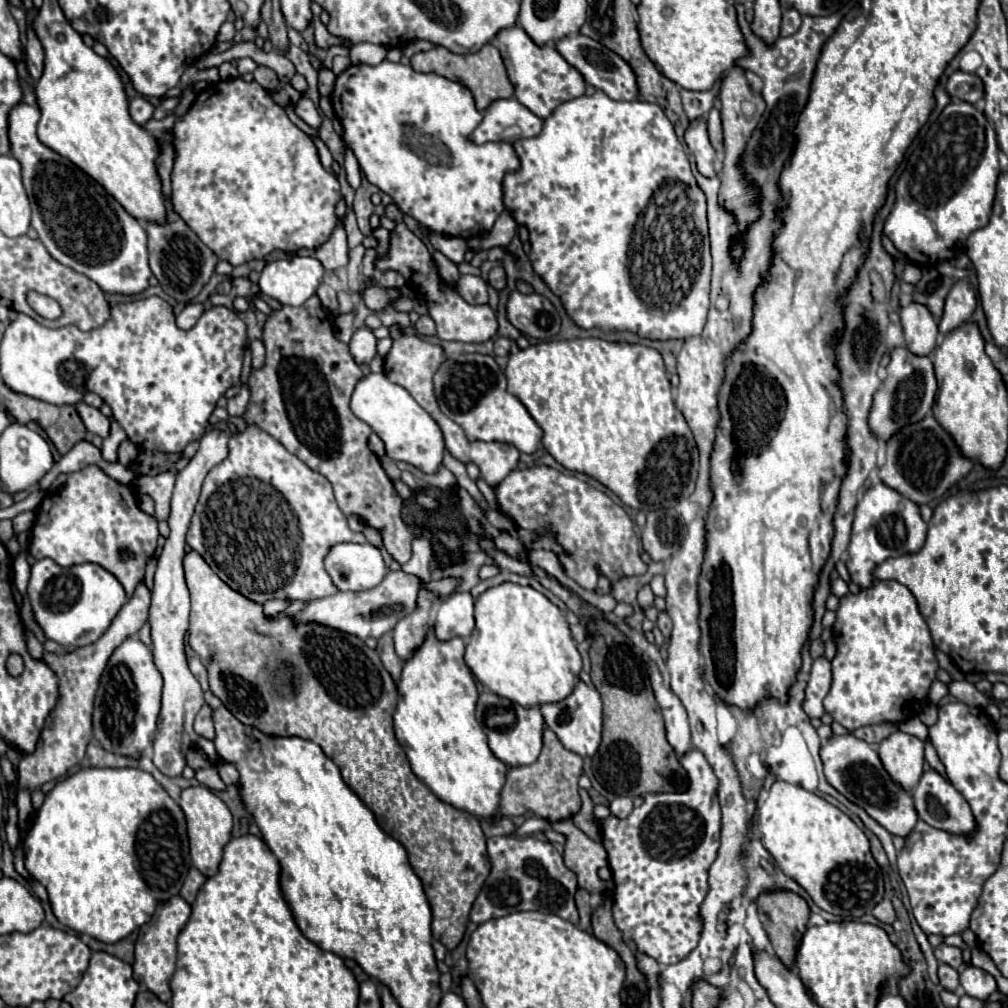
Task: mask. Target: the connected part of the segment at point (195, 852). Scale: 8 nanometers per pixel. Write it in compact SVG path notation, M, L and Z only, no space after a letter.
M189 787L181 793L181 809L187 817L187 833L189 833L189 849L193 865L205 875L213 877L219 871L219 863L223 859L223 847L231 839L233 817L229 807L207 787Z

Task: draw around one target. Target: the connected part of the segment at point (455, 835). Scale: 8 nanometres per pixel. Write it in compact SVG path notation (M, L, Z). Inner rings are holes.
M197 551L185 553L183 571L187 589L191 593L191 617L187 629L189 645L207 663L211 691L243 725L255 727L265 735L301 737L317 743L323 753L339 765L343 781L373 811L377 823L381 819L381 829L405 847L409 863L415 875L421 879L433 911L433 935L463 935L469 921L471 905L491 871L491 861L485 849L485 835L473 815L437 799L411 771L409 761L395 739L391 723L391 713L397 705L397 687L387 669L381 665L377 653L369 649L367 657L367 645L359 637L339 633L337 629L327 629L323 625L303 625L303 629L295 629L291 625L291 617L269 621L263 615L259 603L247 601L247 597L227 587ZM283 651L297 657L301 673L305 677L299 687L299 693L295 693L293 699L277 695L261 679L267 657L271 653Z

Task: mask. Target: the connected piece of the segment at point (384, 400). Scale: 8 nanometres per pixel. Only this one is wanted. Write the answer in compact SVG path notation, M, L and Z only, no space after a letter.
M369 373L359 379L351 397L351 411L361 421L367 421L367 425L383 439L387 455L393 461L411 463L425 473L435 473L441 467L445 453L441 429L407 389L391 383L383 373Z

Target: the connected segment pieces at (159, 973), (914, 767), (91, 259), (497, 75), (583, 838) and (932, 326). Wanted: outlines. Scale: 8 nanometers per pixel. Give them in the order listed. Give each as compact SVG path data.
M179 895L171 897L171 901L159 905L159 909L153 915L153 921L141 927L139 939L135 943L135 963L133 963L135 981L143 983L151 993L155 993L165 1003L171 999L169 981L171 981L171 975L175 971L177 935L185 927L189 915L191 915L191 905L187 905L187 901L183 901Z
M895 731L881 741L877 753L889 777L901 789L913 791L913 787L919 783L919 777L923 775L923 741L913 735Z
M19 103L9 113L9 139L11 139L11 155L23 167L23 185L31 201L33 217L31 227L39 233L39 239L47 247L49 255L63 263L65 267L85 275L93 283L101 287L105 293L121 293L121 295L137 295L149 287L149 277L153 275L147 263L147 233L139 221L125 213L125 209L89 175L85 175L77 165L59 153L51 151L37 139L37 121L39 107L31 107Z
M485 43L477 53L467 53L467 55L455 55L455 53L447 51L445 47L435 47L431 51L421 51L421 53L415 53L411 57L411 67L415 71L421 71L421 73L433 71L433 73L437 73L441 77L447 77L451 81L459 81L461 85L471 89L471 93L475 97L477 111L481 111L481 113L487 109L487 105L491 101L513 97L513 85L507 77L503 59L499 55L499 49L493 43Z
M571 819L553 823L553 829L559 833L565 833L567 837L563 859L565 859L565 865L577 873L579 887L597 895L613 891L613 881L603 881L597 875L597 869L607 865L605 847L589 839L585 833L581 833Z
M915 303L901 307L899 317L905 331L903 347L913 355L929 357L931 351L935 349L935 337L937 337L935 317L931 317L927 307L915 305Z

